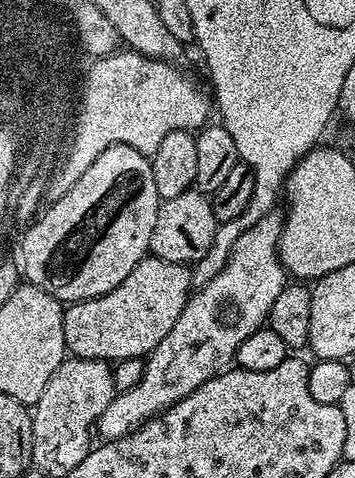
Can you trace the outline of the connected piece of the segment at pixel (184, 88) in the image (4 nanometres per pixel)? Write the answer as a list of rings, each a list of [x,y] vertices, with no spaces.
[[[118,50],[112,56],[94,59],[92,63],[81,88],[77,125],[74,128],[72,125],[67,155],[60,161],[61,169],[59,164],[57,174],[52,175],[54,178],[49,188],[47,184],[50,201],[63,198],[103,150],[126,144],[139,150],[139,154],[152,158],[167,134],[175,130],[196,133],[211,120],[210,93],[205,93],[187,73],[180,72],[176,63],[152,60],[132,50]]]

